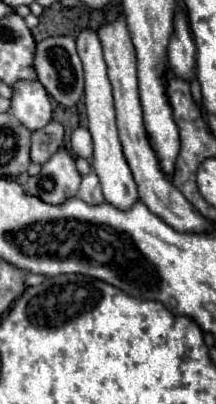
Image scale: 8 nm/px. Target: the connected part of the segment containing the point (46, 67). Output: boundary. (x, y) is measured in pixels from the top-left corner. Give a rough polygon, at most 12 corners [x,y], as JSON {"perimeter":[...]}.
{"perimeter":[[70,36],[36,46],[38,82],[64,106],[84,94],[84,72]]}

